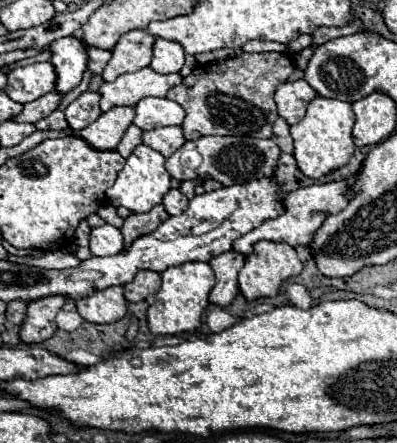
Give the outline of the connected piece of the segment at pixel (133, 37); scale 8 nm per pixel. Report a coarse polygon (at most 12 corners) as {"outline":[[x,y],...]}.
{"outline":[[131,30],[111,50],[103,80],[113,82],[151,62],[155,38]]}

